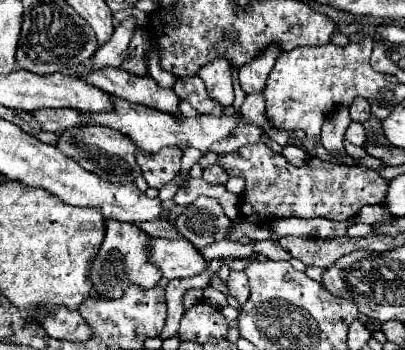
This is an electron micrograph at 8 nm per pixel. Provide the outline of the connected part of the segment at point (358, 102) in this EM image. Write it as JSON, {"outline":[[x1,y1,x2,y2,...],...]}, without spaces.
{"outline":[[356,98,350,104,350,118,358,120,358,122,364,122,368,116,370,116,370,104,368,104,368,100,366,98]]}

